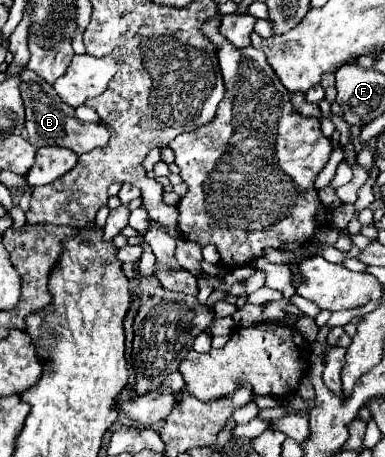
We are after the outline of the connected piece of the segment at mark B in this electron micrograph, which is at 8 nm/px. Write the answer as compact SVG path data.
M23 70L19 76L21 76L21 96L23 96L23 104L25 104L25 116L27 116L25 130L29 132L29 142L35 148L65 146L79 156L79 154L91 152L93 148L107 146L109 132L99 124L85 124L85 122L77 120L75 110L59 100L53 86L49 86L45 80L39 80L39 76L35 76L35 72Z

